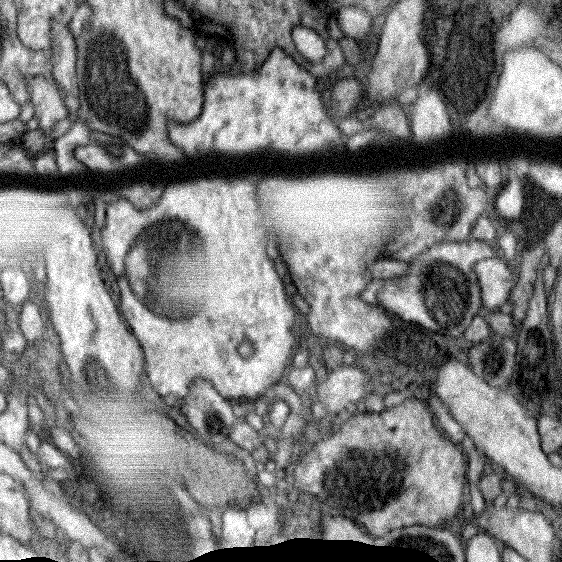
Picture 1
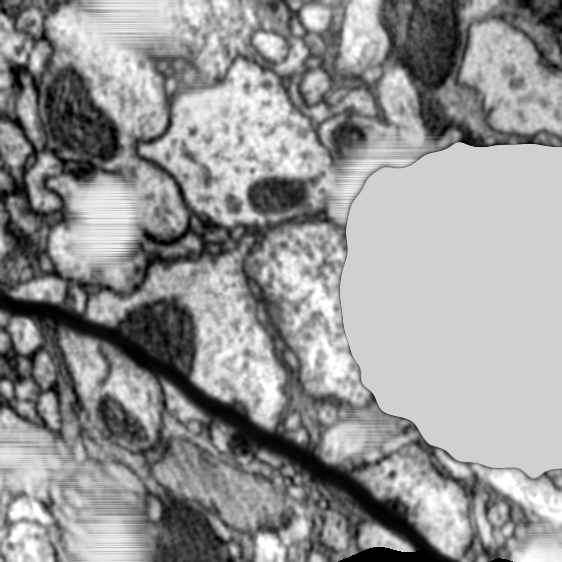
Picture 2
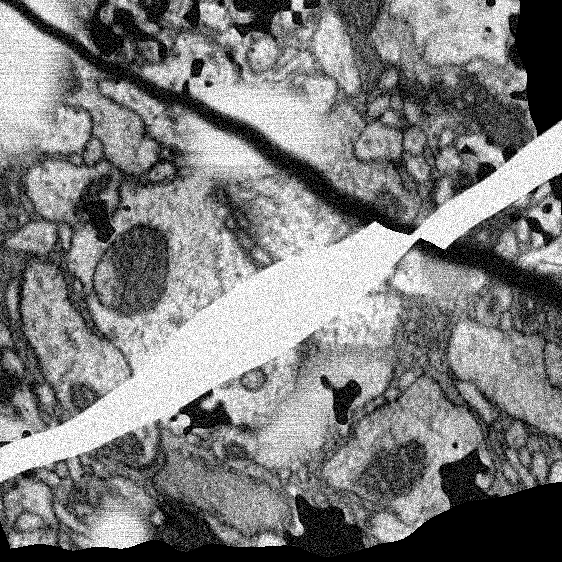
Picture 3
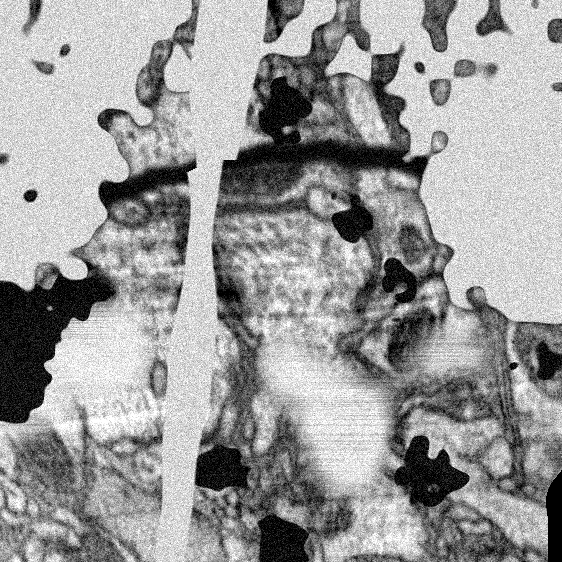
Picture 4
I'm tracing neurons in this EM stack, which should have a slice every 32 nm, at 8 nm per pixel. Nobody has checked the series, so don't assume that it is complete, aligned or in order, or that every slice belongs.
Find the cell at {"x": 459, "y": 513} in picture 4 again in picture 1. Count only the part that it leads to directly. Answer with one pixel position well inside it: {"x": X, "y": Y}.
{"x": 490, "y": 485}

